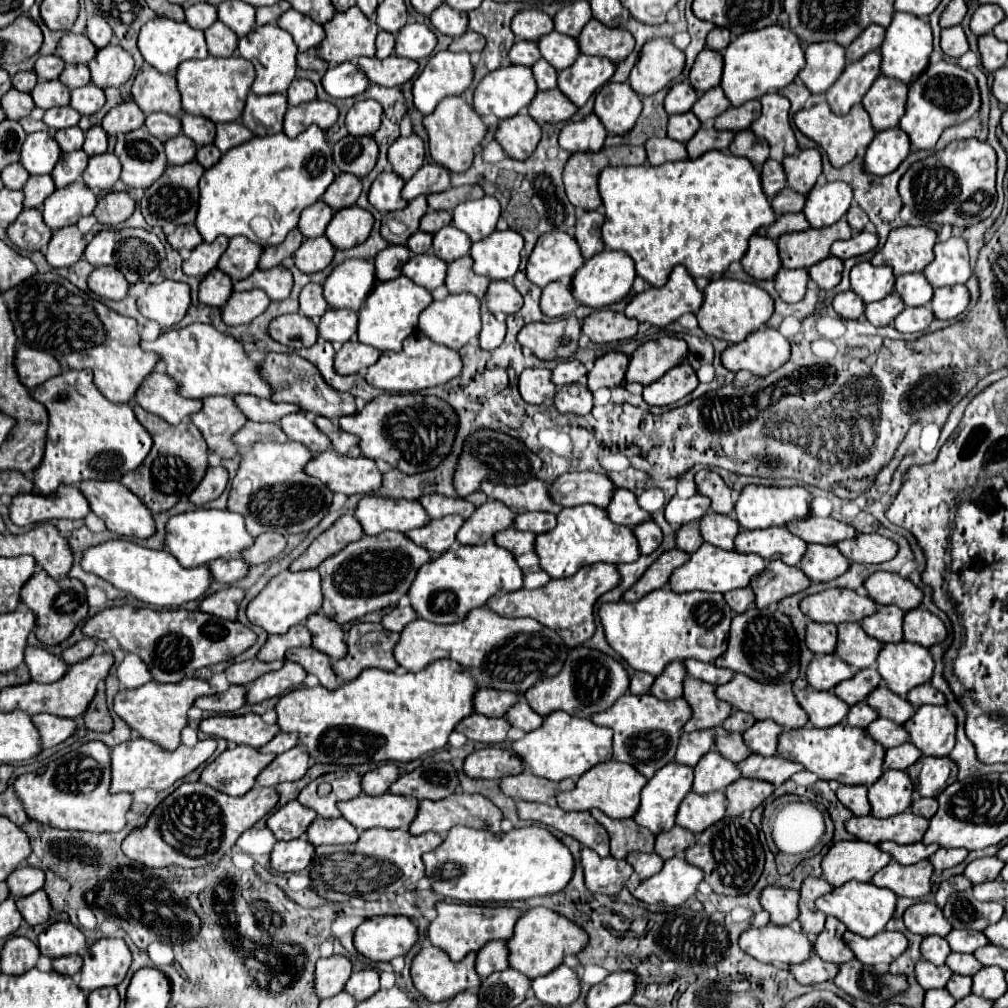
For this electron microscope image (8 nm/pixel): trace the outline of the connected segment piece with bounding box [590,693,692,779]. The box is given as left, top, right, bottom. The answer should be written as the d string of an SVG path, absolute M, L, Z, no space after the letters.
M626 693L610 709L594 713L590 719L596 725L604 725L614 731L614 737L612 737L614 759L630 763L646 779L650 779L660 767L674 761L674 751L678 745L682 723L686 723L686 719L690 719L690 715L692 715L690 705L682 697L662 701L648 693L646 695Z

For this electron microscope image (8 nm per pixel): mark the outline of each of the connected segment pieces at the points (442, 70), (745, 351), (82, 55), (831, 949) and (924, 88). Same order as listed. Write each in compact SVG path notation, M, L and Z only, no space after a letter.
M438 51L414 81L414 105L422 115L430 115L444 97L464 93L472 81L474 67L468 53Z
M762 327L748 335L746 341L730 345L722 353L722 365L730 371L746 369L756 377L766 377L790 359L788 339L770 327Z
M66 33L62 37L62 41L58 43L56 53L66 61L66 63L90 63L98 49L94 47L94 43L86 37L86 35L74 35L74 33Z
M826 917L824 931L814 941L814 953L818 953L824 961L830 963L846 963L846 959L852 959L854 953L846 947L842 935L846 927L836 917Z
M938 61L926 67L926 71L908 87L908 103L906 113L900 119L900 127L908 133L914 149L930 151L934 149L944 129L968 121L980 111L980 105L982 103L976 77L948 61Z

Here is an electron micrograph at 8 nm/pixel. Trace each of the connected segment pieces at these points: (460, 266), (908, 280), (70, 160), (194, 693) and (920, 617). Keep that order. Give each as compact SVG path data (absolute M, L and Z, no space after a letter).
M470 255L460 257L454 263L450 263L448 265L448 275L446 275L446 287L452 295L472 293L482 301L486 297L490 279L476 275L472 265L474 265L474 261L472 261Z
M910 273L910 275L898 277L894 289L898 291L898 295L906 303L906 307L928 305L934 297L934 289L930 287L930 283L926 281L926 277L922 273Z
M72 151L72 153L62 153L62 159L52 171L52 179L56 187L66 187L74 181L78 181L88 165L88 155L84 151Z
M186 677L186 679L178 681L178 683L156 683L156 681L150 681L150 683L142 685L142 687L120 691L114 697L114 711L142 739L148 739L148 741L160 745L166 751L174 751L180 745L180 731L186 725L186 711L192 707L196 697L212 695L212 693L216 693L214 687L210 687L202 679Z
M922 607L906 611L902 629L904 629L906 641L914 641L914 643L924 645L924 647L930 647L946 637L944 623L934 613L926 611Z

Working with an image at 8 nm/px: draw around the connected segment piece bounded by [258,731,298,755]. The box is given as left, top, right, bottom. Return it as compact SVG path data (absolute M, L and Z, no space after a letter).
M280 731L280 733L276 733L266 745L262 745L258 751L278 755L278 753L282 753L282 751L292 749L296 743L298 743L298 737L296 737L294 733L282 733L282 731Z

